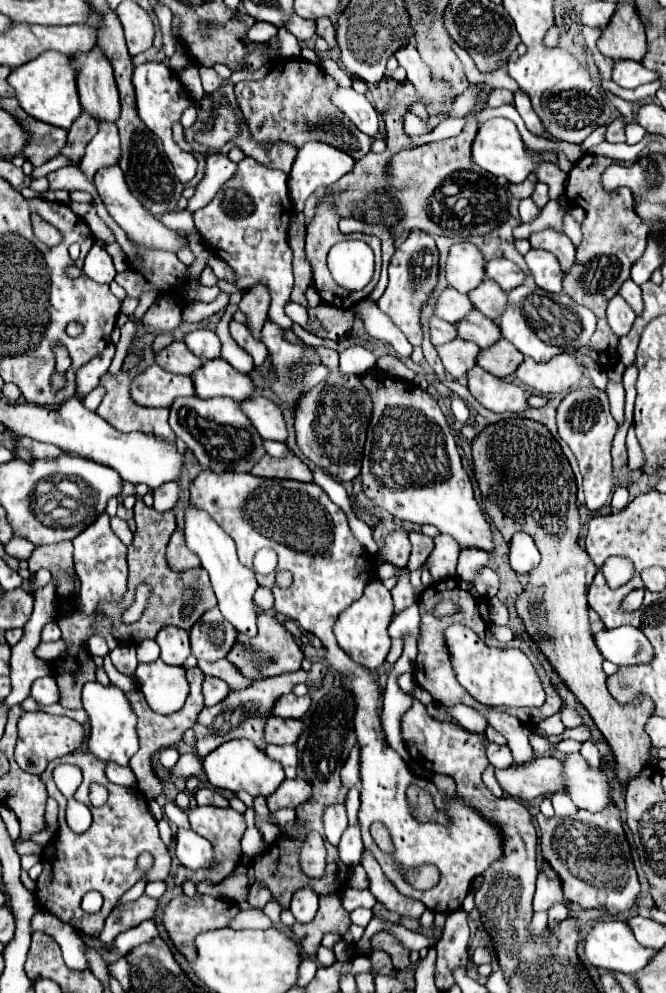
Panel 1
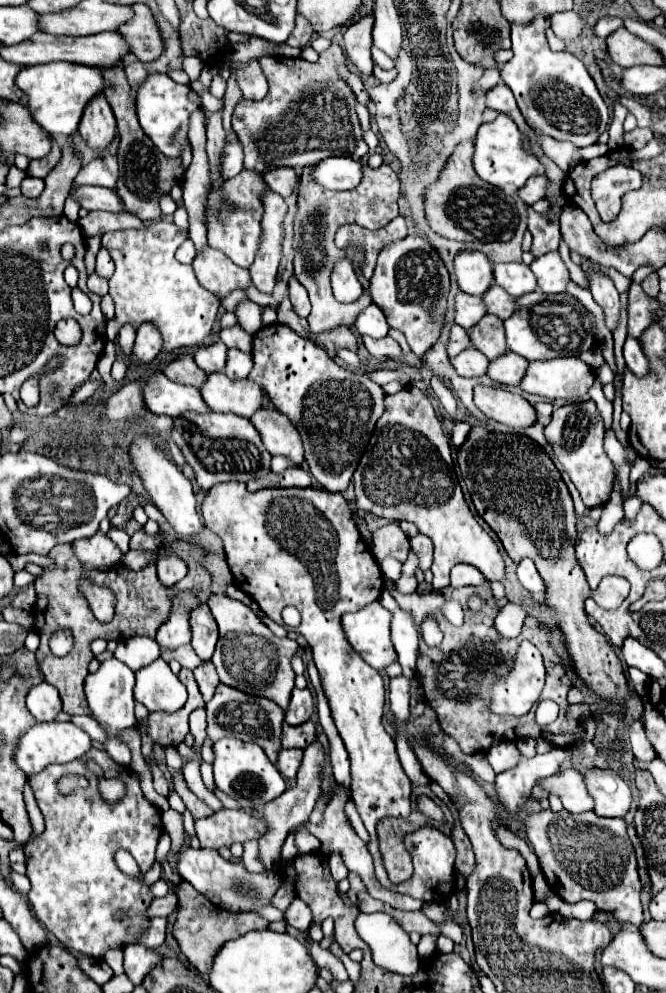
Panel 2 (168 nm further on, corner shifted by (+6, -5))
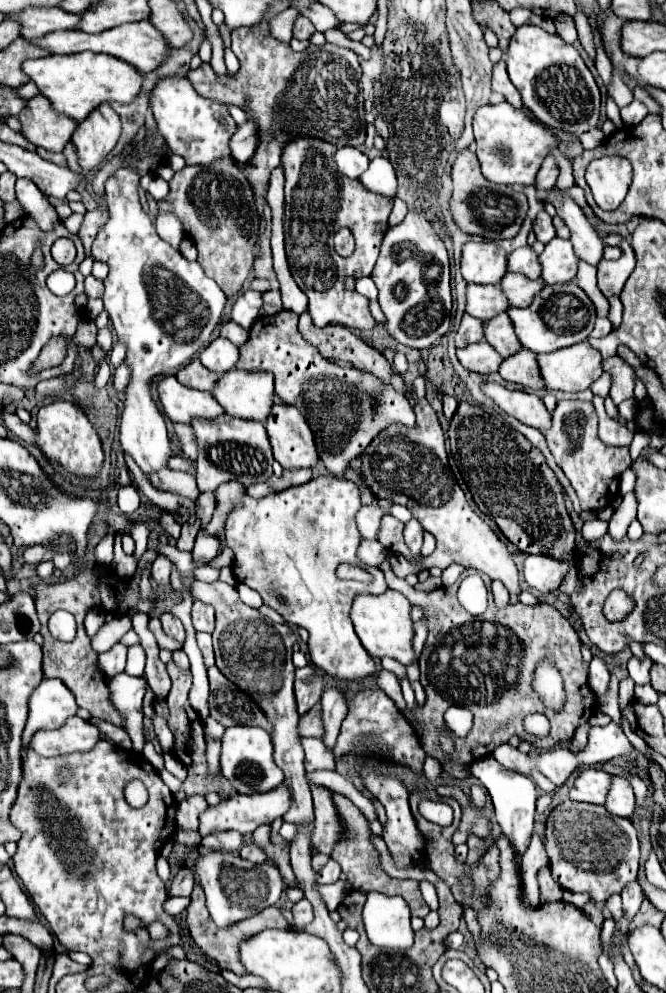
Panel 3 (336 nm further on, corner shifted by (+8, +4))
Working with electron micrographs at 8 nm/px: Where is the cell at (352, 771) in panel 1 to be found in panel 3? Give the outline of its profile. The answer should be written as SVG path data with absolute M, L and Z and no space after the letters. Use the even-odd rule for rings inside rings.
M310 784L314 798L314 832L312 832L312 848L322 854L330 854L336 838L342 836L342 822L338 812L334 810L334 802L330 798L330 790L318 784Z

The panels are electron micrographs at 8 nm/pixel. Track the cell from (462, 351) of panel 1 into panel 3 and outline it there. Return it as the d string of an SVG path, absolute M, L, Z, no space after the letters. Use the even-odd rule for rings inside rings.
M478 342L474 346L466 346L456 352L458 360L462 362L464 368L478 372L478 374L492 374L498 372L502 364L502 356L488 344L488 342Z

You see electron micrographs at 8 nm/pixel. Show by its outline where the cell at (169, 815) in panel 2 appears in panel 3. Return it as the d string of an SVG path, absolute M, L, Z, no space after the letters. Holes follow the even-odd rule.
M196 884L194 886L194 892L192 892L192 902L188 906L188 930L190 930L190 936L194 938L194 942L200 946L200 950L210 958L210 960L216 960L222 968L226 970L232 970L234 974L238 976L244 976L246 974L246 968L242 966L240 962L240 942L242 940L248 940L250 936L258 934L260 930L266 930L266 928L280 928L280 930L286 930L290 928L290 924L286 922L286 918L280 914L280 908L276 906L270 906L266 910L262 910L262 914L256 914L254 918L248 918L246 922L238 922L234 926L228 926L226 930L218 930L218 926L214 926L214 920L210 918L208 910L206 910L206 904L204 904L204 894L202 894L202 888Z

